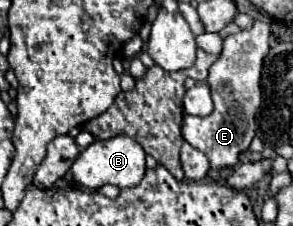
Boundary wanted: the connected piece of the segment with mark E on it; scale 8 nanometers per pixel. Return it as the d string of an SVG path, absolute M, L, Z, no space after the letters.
M256 21L252 29L242 29L224 39L220 57L212 63L208 71L208 85L212 91L214 111L208 117L196 117L196 121L182 123L184 139L202 151L212 169L226 169L240 165L240 153L248 149L256 131L256 111L262 103L260 71L262 59L270 49L270 25Z

